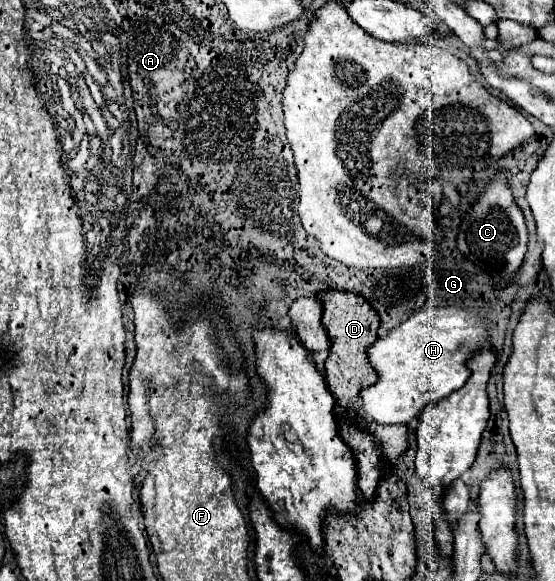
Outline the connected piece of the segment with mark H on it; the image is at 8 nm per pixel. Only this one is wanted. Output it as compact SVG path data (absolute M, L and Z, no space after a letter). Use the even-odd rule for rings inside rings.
M458 306L416 312L368 350L370 364L378 372L378 382L360 394L366 418L378 424L408 424L428 404L460 390L472 374L468 360L486 346L490 346L488 318L480 312Z

